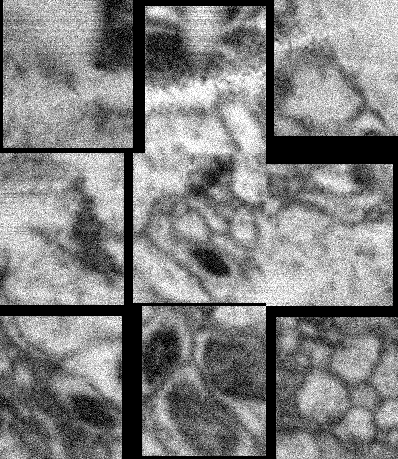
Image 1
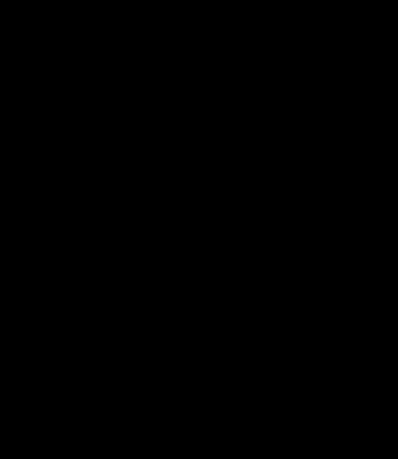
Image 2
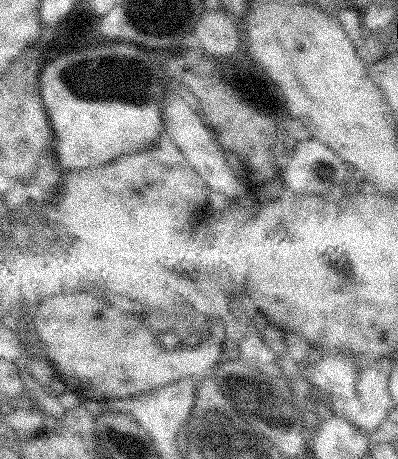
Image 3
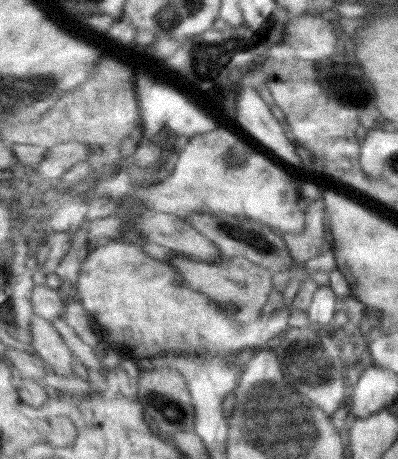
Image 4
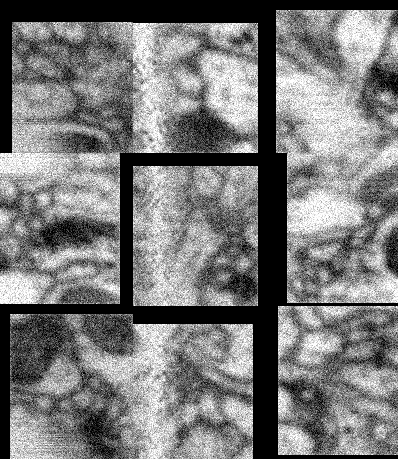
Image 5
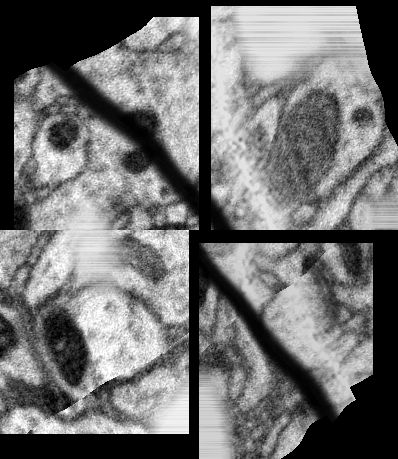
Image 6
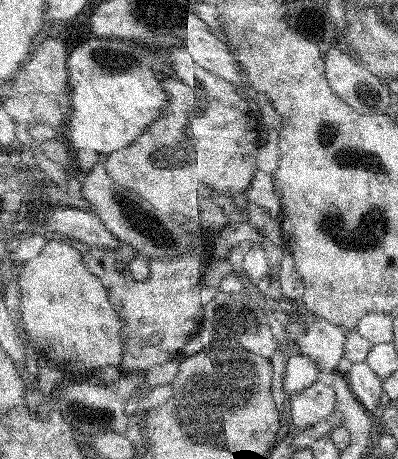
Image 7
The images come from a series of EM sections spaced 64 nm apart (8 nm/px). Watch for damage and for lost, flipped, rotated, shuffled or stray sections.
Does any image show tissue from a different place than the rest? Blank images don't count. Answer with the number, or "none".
5

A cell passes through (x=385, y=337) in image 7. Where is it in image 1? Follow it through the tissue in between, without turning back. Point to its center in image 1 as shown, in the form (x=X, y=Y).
(x=388, y=381)

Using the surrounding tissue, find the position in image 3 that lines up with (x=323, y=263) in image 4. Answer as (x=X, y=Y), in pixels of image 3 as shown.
(x=232, y=291)

